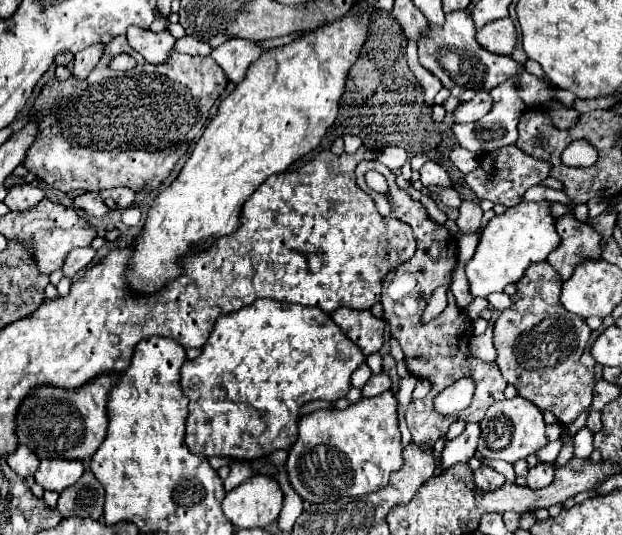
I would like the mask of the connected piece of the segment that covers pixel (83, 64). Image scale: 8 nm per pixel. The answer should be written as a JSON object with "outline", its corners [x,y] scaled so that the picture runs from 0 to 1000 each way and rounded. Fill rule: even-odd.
{"outline":[[[151,82],[132,97],[125,97],[119,105],[119,131],[116,131],[116,142],[122,150],[138,150],[138,142],[148,135],[148,127],[158,120],[161,105],[164,105],[164,93],[167,86],[164,82]]]}

